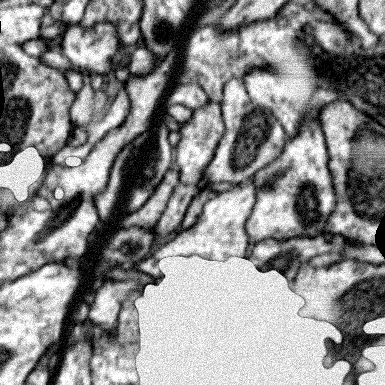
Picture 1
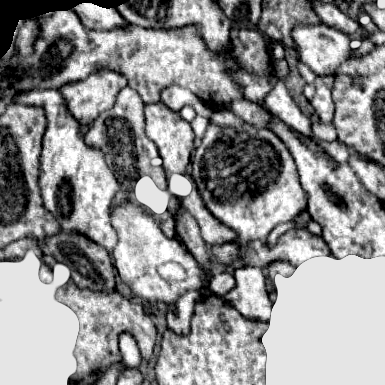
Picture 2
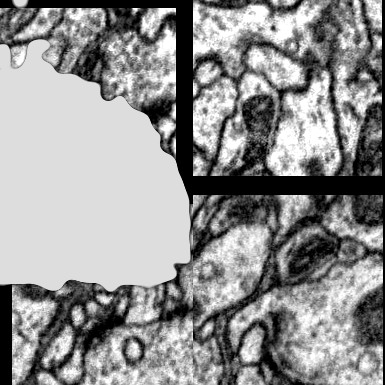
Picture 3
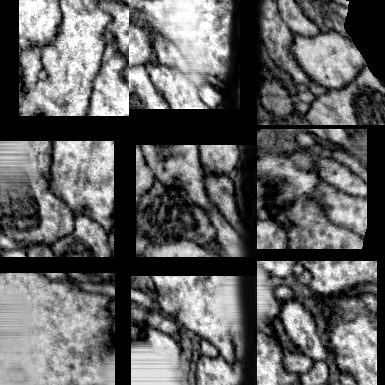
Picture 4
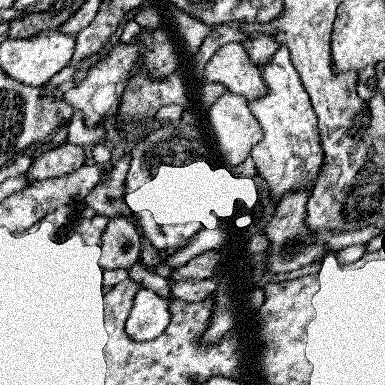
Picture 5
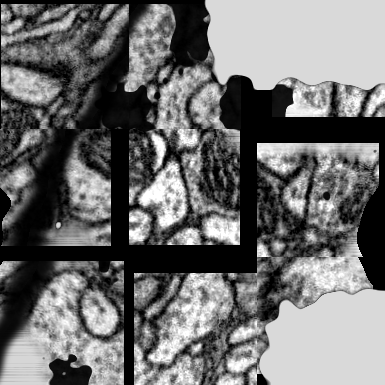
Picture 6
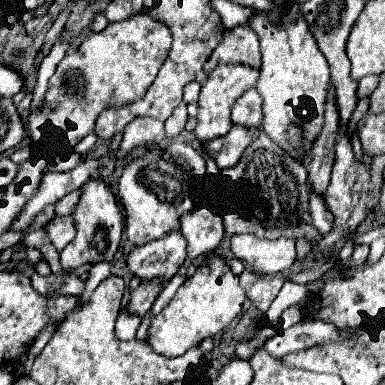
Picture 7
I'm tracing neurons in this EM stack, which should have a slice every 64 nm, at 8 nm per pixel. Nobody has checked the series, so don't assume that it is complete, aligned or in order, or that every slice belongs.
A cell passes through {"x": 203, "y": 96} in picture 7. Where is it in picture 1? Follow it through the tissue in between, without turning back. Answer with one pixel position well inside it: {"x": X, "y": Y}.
{"x": 200, "y": 134}

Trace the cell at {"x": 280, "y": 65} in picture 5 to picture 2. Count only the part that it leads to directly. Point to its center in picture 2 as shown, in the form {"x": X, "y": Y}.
{"x": 75, "y": 185}

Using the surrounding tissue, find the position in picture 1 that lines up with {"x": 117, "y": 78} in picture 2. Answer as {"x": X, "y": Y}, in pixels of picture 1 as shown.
{"x": 244, "y": 70}

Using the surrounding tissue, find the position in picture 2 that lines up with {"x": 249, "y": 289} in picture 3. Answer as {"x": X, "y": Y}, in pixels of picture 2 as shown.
{"x": 132, "y": 287}

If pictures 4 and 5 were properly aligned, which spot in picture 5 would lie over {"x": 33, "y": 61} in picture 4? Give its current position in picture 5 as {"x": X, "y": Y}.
{"x": 368, "y": 80}

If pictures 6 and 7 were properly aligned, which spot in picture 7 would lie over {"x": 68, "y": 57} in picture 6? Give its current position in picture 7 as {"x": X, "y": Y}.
{"x": 41, "y": 42}

